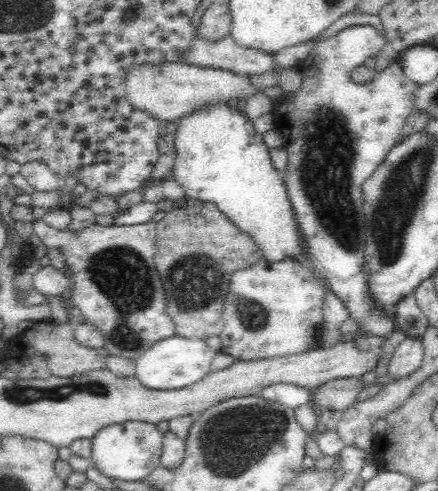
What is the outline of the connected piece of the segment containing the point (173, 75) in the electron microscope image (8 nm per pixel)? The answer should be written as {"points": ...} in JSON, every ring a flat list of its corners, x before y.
{"points":[[161,62,161,64,139,64,133,66,125,76,124,94,135,109,147,111,155,118,167,122,178,121,201,108,213,106,217,102,243,100,251,98,261,89,254,88,249,76,229,70,202,67,189,63]]}

